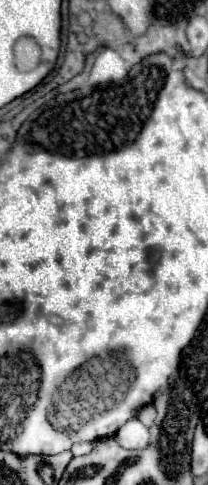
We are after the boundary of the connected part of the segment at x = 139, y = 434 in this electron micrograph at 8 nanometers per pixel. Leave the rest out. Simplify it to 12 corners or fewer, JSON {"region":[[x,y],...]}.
{"region":[[140,420],[118,428],[114,440],[122,448],[146,448],[150,430]]}

